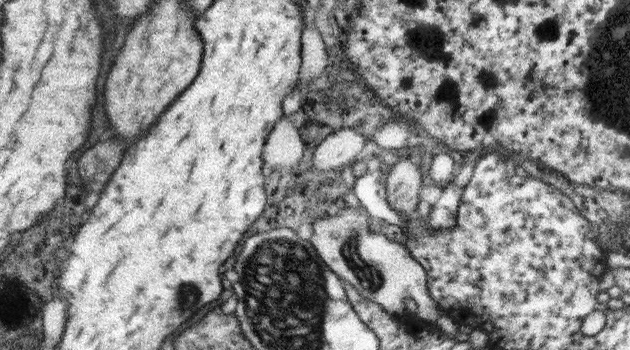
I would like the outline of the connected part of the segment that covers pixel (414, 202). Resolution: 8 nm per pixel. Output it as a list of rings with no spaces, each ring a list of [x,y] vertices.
[[[400,158],[392,163],[392,169],[385,182],[388,206],[404,221],[416,214],[420,202],[418,193],[422,187],[421,173],[415,159]]]

